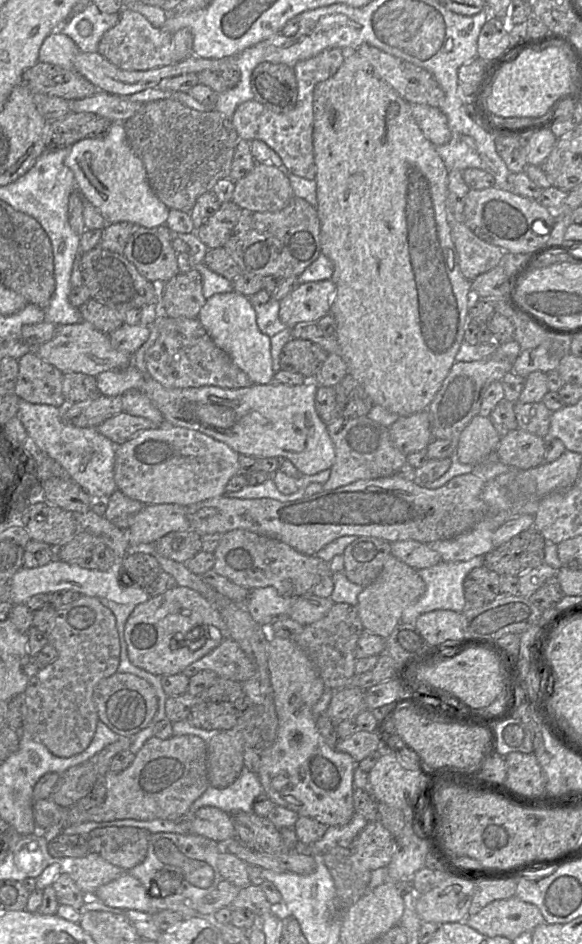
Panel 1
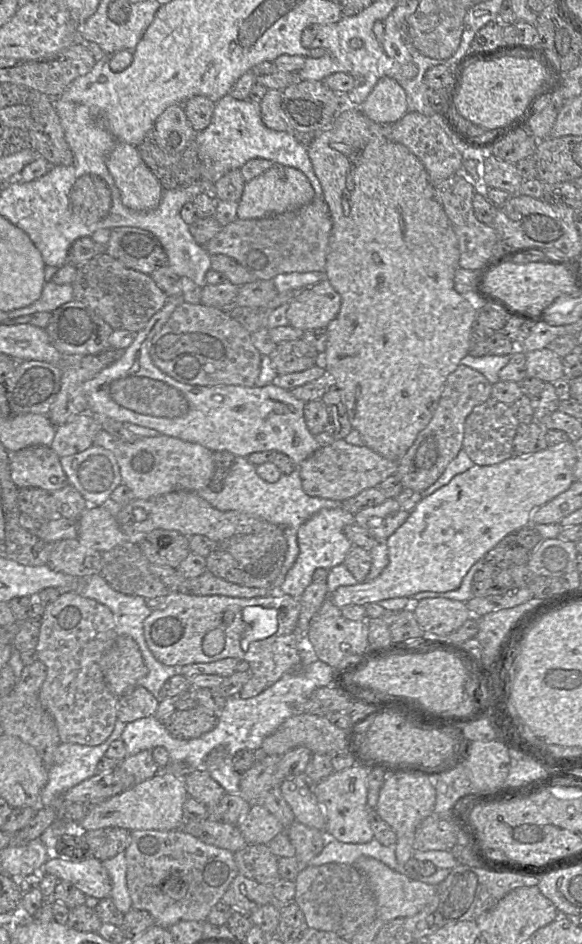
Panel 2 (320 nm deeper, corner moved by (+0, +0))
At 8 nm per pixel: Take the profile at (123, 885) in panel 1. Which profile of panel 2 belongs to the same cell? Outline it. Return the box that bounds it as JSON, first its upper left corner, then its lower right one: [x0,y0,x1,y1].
[41,855,112,898]

